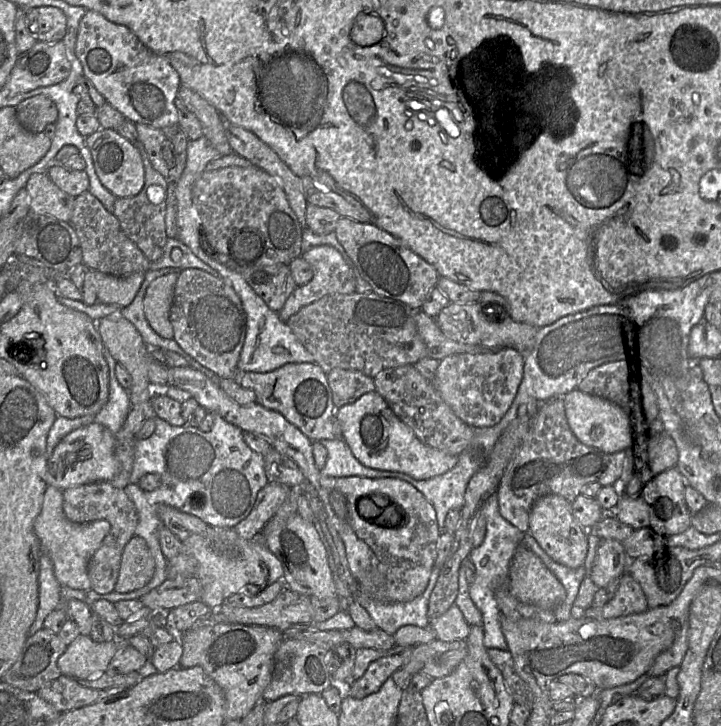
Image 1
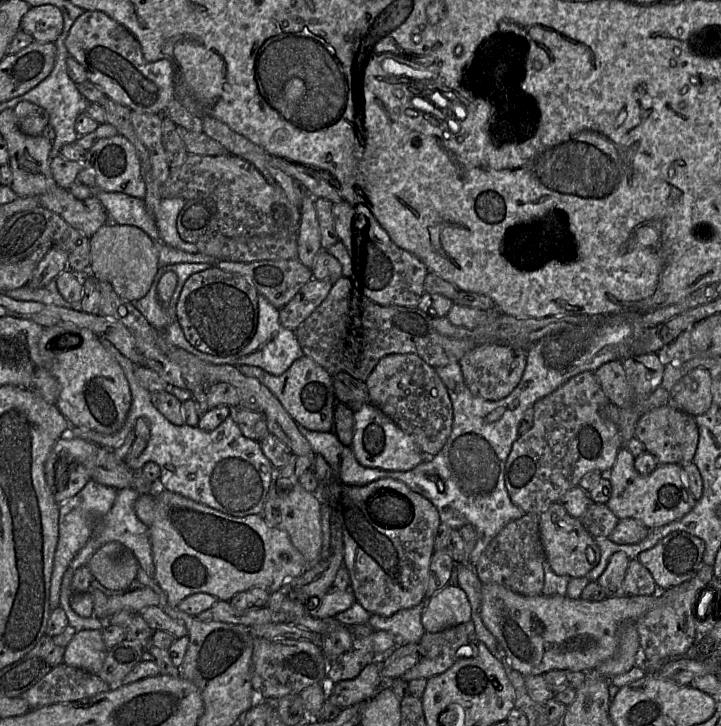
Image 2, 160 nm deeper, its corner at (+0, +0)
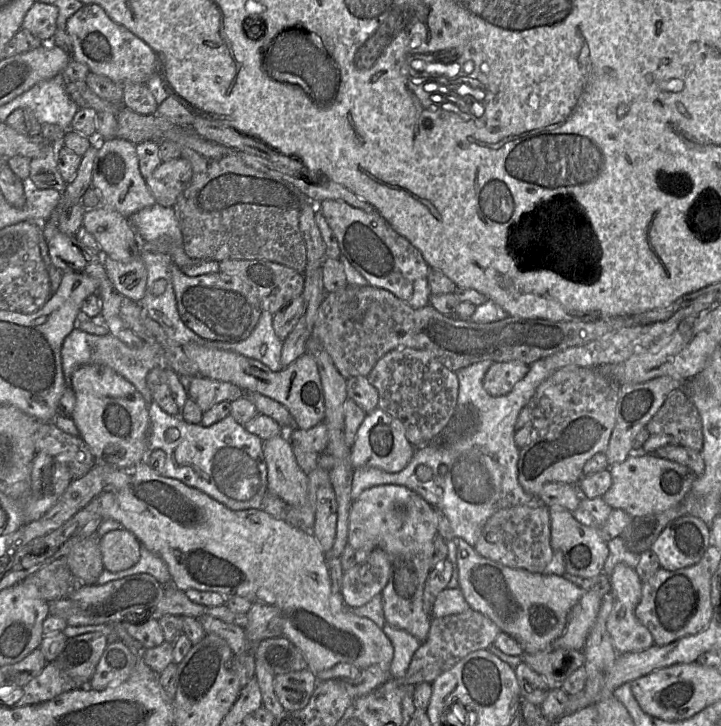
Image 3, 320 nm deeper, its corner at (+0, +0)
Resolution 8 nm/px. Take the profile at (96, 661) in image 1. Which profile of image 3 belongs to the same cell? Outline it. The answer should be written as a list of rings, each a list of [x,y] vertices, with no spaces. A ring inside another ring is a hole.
[[[145,460],[131,471],[130,481],[116,491],[98,494],[101,517],[119,522],[150,552],[160,556],[171,575],[171,585],[181,591],[196,589],[217,592],[224,597],[240,596],[253,604],[272,605],[280,610],[282,636],[303,654],[308,669],[315,675],[340,662],[364,670],[373,665],[390,670],[394,647],[390,639],[372,620],[353,613],[339,593],[334,593],[325,553],[312,533],[292,527],[261,509],[231,510],[204,492],[177,479],[157,474]]]

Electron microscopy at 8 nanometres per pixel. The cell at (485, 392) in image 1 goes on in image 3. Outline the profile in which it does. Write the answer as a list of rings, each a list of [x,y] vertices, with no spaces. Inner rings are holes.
[[[521,361],[493,362],[483,377],[485,390],[491,396],[509,393],[529,371],[529,365]]]

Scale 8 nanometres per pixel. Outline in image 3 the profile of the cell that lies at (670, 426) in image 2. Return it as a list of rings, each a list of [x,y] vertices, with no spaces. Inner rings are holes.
[[[682,388],[675,389],[664,401],[657,413],[647,423],[645,428],[648,430],[650,435],[670,435],[677,440],[677,444],[700,451],[703,446],[703,432],[702,422],[698,414],[697,408],[694,406],[690,398],[687,396]]]

